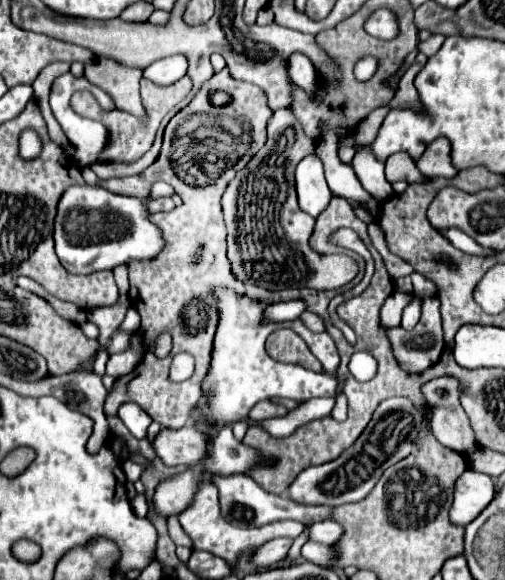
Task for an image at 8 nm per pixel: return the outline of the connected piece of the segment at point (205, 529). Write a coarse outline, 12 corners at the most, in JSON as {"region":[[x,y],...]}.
{"region":[[198,484],[180,524],[192,550],[236,564],[280,536],[296,538],[304,524],[280,520],[236,528],[222,518],[218,490]]}

